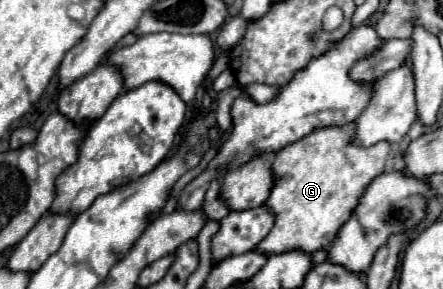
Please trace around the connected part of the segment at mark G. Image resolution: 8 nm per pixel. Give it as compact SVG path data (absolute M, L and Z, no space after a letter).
M354 124L342 128L320 128L276 154L272 162L274 186L264 202L274 214L274 226L254 252L264 252L264 256L292 250L314 254L332 244L338 228L350 218L368 184L384 172L390 154L388 142L362 148L352 144L352 136Z

